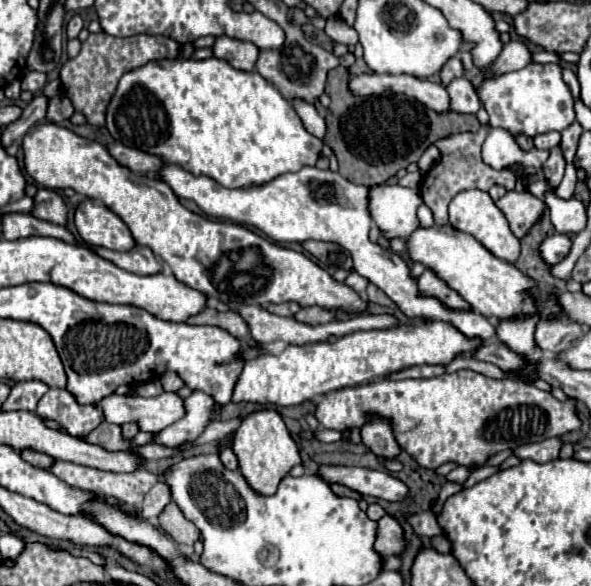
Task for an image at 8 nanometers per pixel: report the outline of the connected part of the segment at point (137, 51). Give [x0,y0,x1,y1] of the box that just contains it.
[60,33,178,125]

